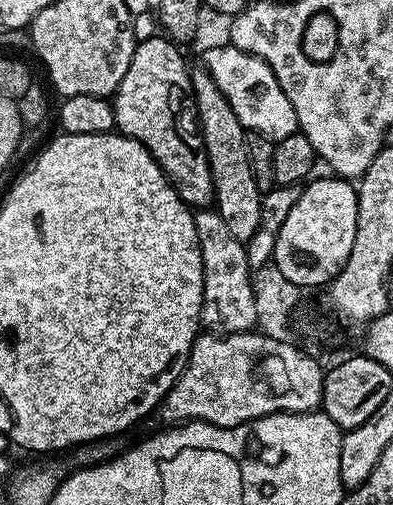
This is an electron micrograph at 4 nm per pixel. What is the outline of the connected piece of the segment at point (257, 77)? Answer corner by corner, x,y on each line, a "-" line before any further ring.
221,42
212,48
202,60
210,78
226,94
226,102
230,102
230,110
238,114
238,122
248,132
261,132
267,140
278,141
294,134
298,130
294,106
290,106
290,98
278,86
278,78
274,78
274,70
266,66
262,58
249,52
238,50
227,42

